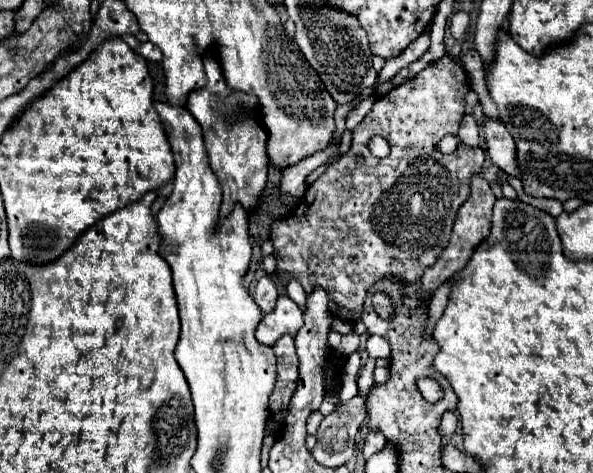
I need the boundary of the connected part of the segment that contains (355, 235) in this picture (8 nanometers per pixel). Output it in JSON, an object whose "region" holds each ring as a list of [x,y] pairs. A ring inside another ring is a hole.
{"region":[[[444,54],[418,76],[374,102],[372,110],[352,130],[352,146],[344,158],[332,162],[328,170],[310,184],[302,206],[298,206],[294,214],[272,224],[274,250],[278,256],[276,274],[282,286],[286,286],[290,278],[300,280],[306,292],[318,284],[328,292],[330,312],[346,322],[356,322],[362,314],[366,290],[370,284],[382,280],[382,276],[402,276],[406,286],[420,280],[424,270],[432,266],[446,248],[456,212],[470,194],[470,176],[480,170],[486,156],[482,148],[470,148],[462,142],[452,154],[438,150],[438,142],[446,134],[458,136],[468,90],[464,68]],[[376,134],[386,138],[392,148],[386,158],[376,158],[368,152],[366,142]],[[358,154],[366,160],[362,166],[356,164]]]}

